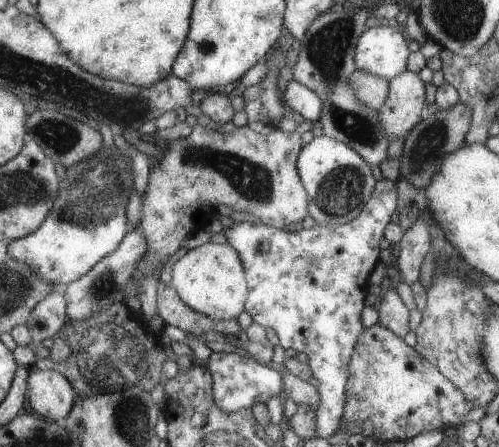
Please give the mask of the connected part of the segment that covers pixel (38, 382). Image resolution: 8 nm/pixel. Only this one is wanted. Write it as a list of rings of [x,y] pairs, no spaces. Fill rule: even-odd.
[[[35,366],[30,372],[27,397],[31,408],[40,417],[51,421],[67,418],[78,398],[71,380],[61,372]]]

